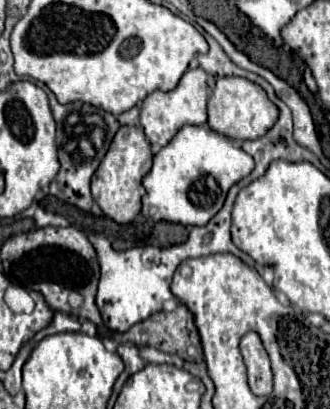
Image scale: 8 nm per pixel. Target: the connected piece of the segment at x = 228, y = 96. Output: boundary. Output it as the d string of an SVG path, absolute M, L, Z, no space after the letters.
M225 76L217 80L217 86L209 98L209 126L211 130L231 138L231 140L255 140L261 138L275 122L279 110L269 100L267 92L247 78Z

